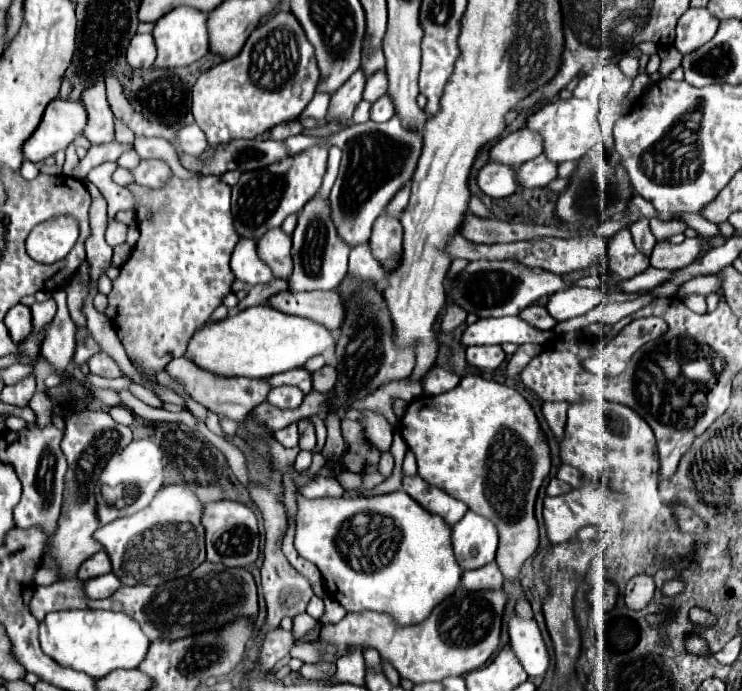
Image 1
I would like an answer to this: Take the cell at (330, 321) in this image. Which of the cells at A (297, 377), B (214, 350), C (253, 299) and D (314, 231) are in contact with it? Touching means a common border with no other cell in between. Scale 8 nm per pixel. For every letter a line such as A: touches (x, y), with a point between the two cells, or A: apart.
A: apart
B: touches (301, 317)
C: touches (276, 293)
D: touches (310, 290)

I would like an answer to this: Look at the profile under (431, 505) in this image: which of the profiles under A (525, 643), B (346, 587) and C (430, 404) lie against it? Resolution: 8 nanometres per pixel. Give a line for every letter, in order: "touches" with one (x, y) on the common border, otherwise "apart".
A: apart
B: touches (425, 509)
C: touches (443, 491)

